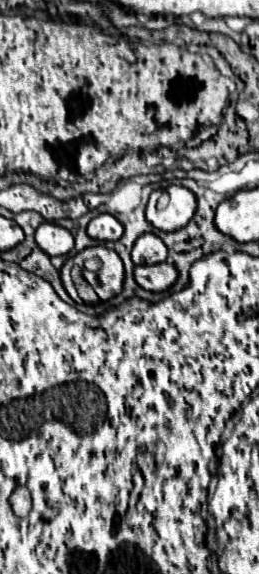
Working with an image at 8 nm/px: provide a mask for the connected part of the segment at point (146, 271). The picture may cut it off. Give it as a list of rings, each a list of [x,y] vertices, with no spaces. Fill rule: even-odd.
[[[159,263],[159,265],[139,265],[135,267],[135,281],[153,293],[167,291],[177,281],[177,269],[171,263]]]

